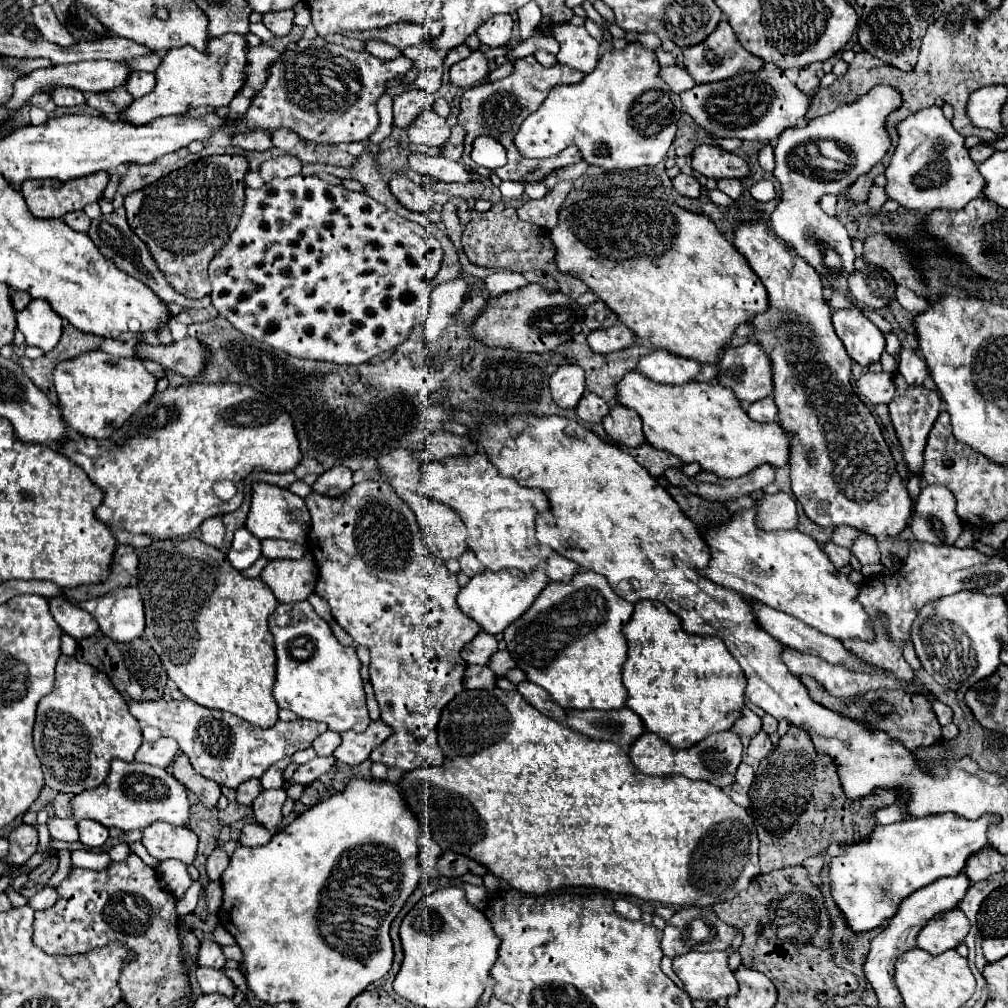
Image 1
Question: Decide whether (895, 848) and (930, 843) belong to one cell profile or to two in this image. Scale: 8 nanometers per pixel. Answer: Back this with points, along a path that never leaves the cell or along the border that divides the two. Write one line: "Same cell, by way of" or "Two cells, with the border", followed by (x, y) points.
Same cell, by way of (913, 844)

